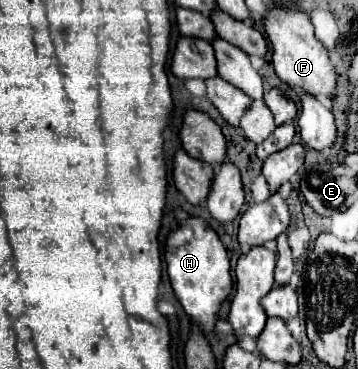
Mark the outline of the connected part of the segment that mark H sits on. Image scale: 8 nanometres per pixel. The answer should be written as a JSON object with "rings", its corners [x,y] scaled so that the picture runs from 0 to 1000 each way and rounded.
{"rings":[[[525,591],[492,629],[469,640],[458,699],[486,797],[503,813],[508,835],[553,883],[564,883],[570,911],[592,911],[609,867],[609,840],[620,818],[648,797],[654,775],[637,683],[609,634],[575,612],[570,591]]]}

